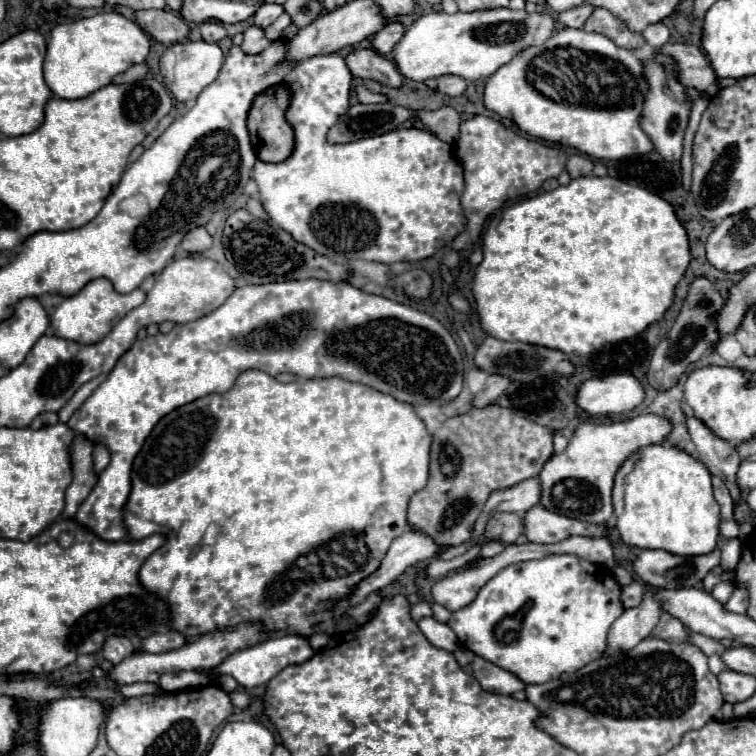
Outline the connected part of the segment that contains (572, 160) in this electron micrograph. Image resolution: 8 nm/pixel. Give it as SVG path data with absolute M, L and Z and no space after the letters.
M574 154L568 158L566 162L566 170L570 174L570 178L580 178L580 176L590 176L592 170L594 170L594 162L586 156L580 156L580 154Z

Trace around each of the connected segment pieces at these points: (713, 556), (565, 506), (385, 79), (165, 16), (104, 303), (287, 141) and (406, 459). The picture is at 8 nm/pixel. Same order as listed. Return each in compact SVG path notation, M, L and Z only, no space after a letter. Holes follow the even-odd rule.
M716 548L704 556L674 556L664 550L642 550L632 562L634 572L650 586L688 588L698 586L706 572L720 564L720 550Z
M642 414L626 422L614 422L614 424L584 422L574 432L572 440L568 442L568 448L562 454L552 456L544 464L540 472L540 482L542 482L540 504L556 514L586 520L592 524L606 524L614 514L612 486L620 466L626 462L628 456L632 456L640 448L652 444L664 444L670 432L672 432L672 422L658 414Z
M354 48L344 60L354 78L372 78L386 86L402 86L396 66L374 48Z
M170 8L164 10L136 10L136 22L138 26L142 26L142 30L146 34L150 34L152 38L156 38L162 44L174 44L178 40L184 40L190 32L188 24L184 22L184 18L176 12L172 12Z
M96 278L88 282L80 292L62 300L62 304L50 316L50 326L58 338L78 344L96 344L110 332L110 328L114 328L114 324L118 324L118 320L122 320L122 316L126 316L126 312L142 304L142 300L146 300L146 292L140 288L130 294L120 294L114 290L108 278Z
M286 84L272 86L254 98L254 104L248 114L248 132L252 138L254 152L262 162L284 162L294 150L294 130L286 120L290 98L292 94Z
M246 370L238 376L236 384L224 394L208 394L198 398L186 406L180 406L166 414L146 438L138 458L134 460L132 470L132 494L126 504L124 524L134 540L146 538L152 534L166 534L166 544L154 552L146 564L142 566L142 584L150 588L150 592L160 594L172 610L172 624L176 630L186 636L200 636L218 628L236 626L248 620L262 620L266 630L288 632L310 636L312 632L334 632L334 616L328 612L328 604L332 600L348 596L358 580L370 576L382 562L392 540L408 530L406 508L408 500L416 490L422 490L428 480L428 464L430 464L430 446L432 436L428 434L424 422L418 418L414 404L400 402L390 394L374 390L364 384L348 382L340 376L330 378L310 378L310 380L294 380L282 384L274 380L270 374L260 370ZM218 522L222 526L222 534L214 546L196 548L206 532L206 526Z

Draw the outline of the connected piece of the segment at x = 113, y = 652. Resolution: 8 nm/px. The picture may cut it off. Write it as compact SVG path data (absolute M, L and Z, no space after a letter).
M110 636L110 640L106 640L106 648L102 650L104 658L112 664L120 664L124 658L132 656L136 652L136 648L132 646L130 638L124 636Z

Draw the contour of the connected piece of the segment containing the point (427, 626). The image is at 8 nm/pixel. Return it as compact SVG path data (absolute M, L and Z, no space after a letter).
M432 616L424 617L418 622L421 632L428 638L428 642L440 650L454 652L458 646L458 638L454 636L452 628L448 624L442 624L434 620Z

